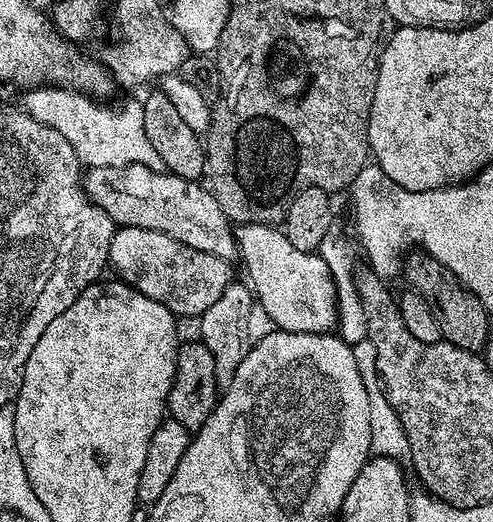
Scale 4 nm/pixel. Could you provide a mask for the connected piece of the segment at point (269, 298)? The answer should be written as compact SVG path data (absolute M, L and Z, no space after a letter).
M241 224L235 229L234 238L238 242L238 258L246 265L245 277L254 291L257 305L268 312L268 316L272 316L277 329L305 334L325 334L335 329L338 321L338 290L334 287L330 265L321 253L300 252L300 248L288 241L285 229L278 226Z

